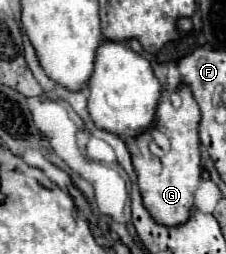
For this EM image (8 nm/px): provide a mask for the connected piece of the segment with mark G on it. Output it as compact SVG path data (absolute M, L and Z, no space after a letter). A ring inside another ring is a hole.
M182 82L182 84L178 84L176 92L182 100L182 104L178 108L174 108L174 104L170 100L172 92L162 90L160 102L156 108L156 120L154 120L154 126L170 138L170 142L172 142L170 152L160 156L160 158L154 156L148 150L148 130L146 130L146 132L136 136L138 148L136 148L136 154L132 154L132 164L134 164L136 174L138 174L138 186L142 192L144 206L156 222L166 224L166 226L178 226L178 224L188 220L190 208L194 204L194 190L198 188L200 172L202 172L200 138L198 138L198 126L200 126L202 114L200 114L200 108L198 108L194 96L190 94L190 86L186 86Z

